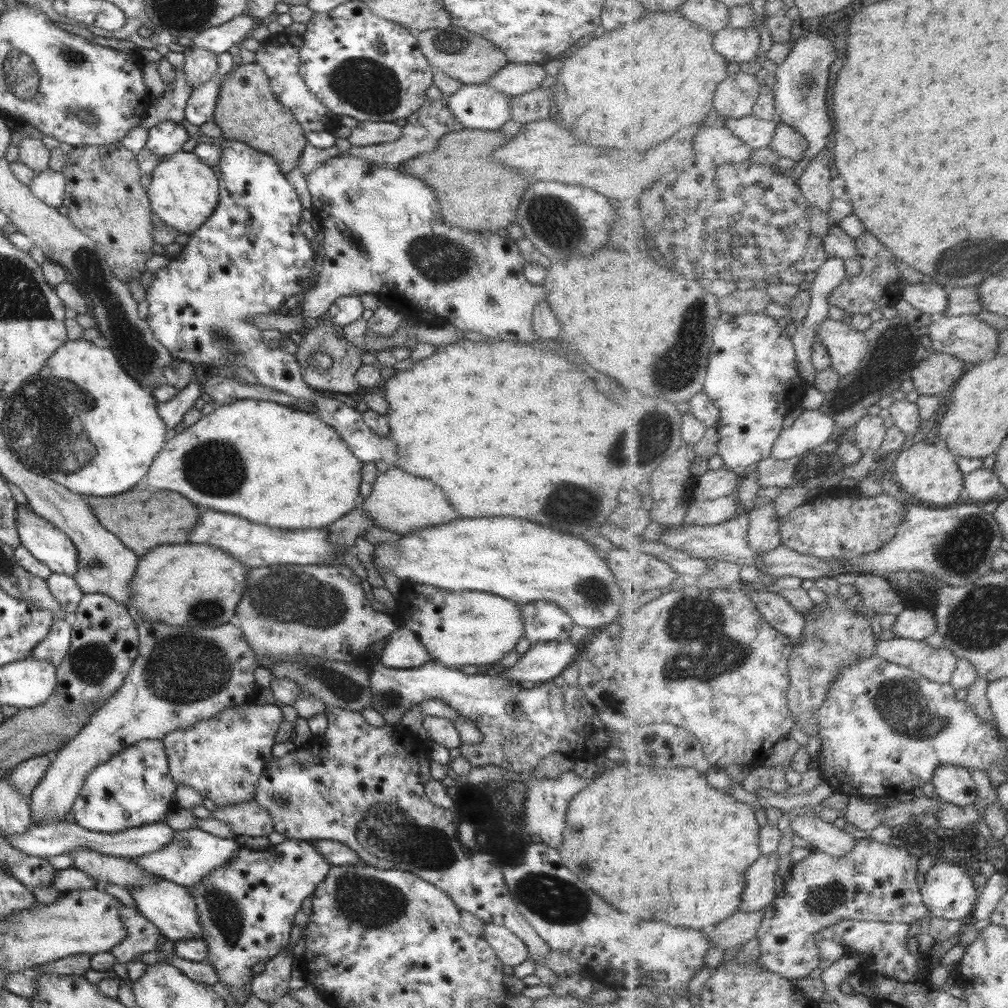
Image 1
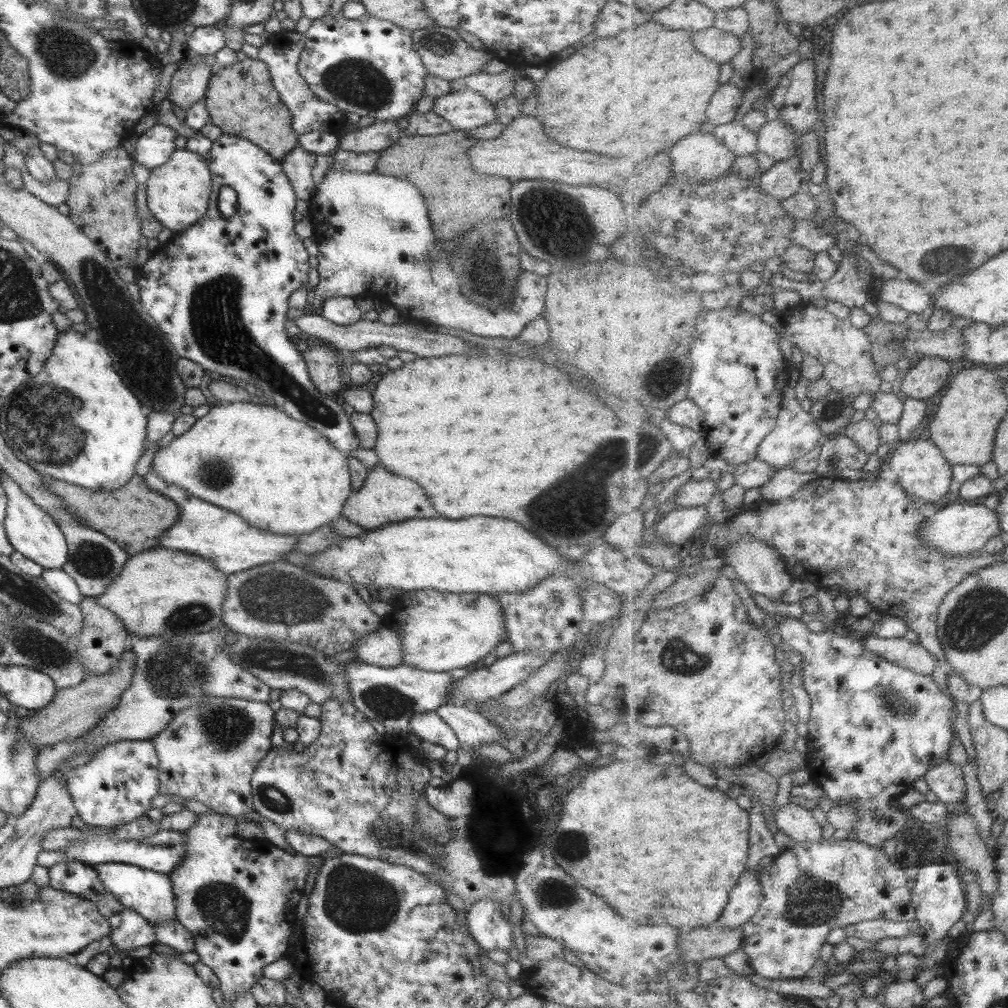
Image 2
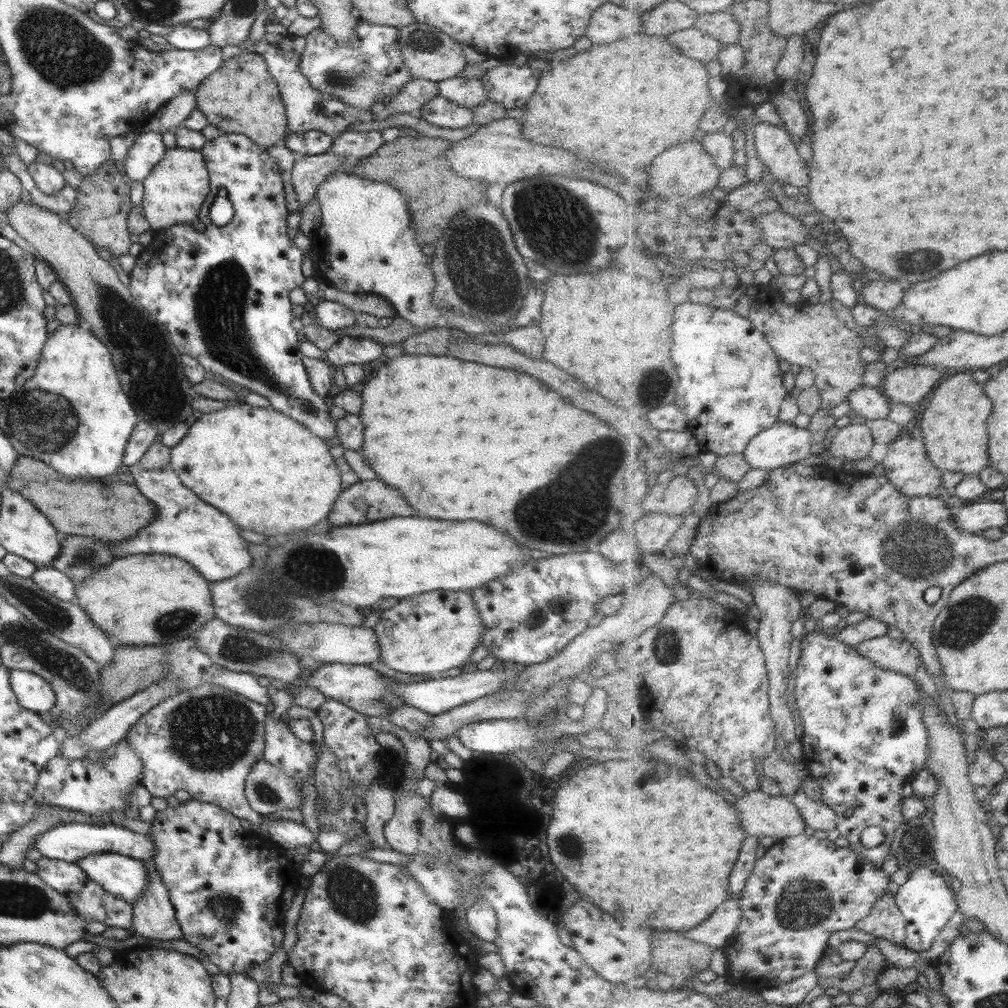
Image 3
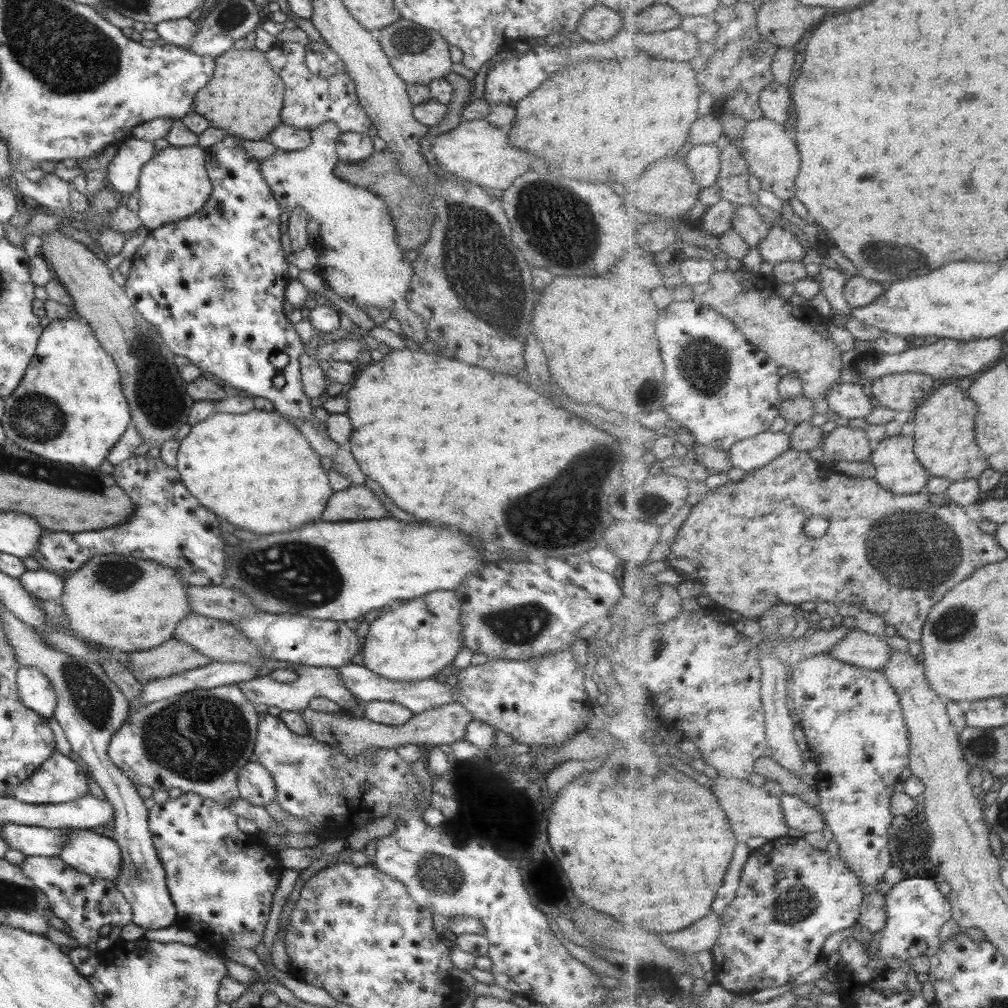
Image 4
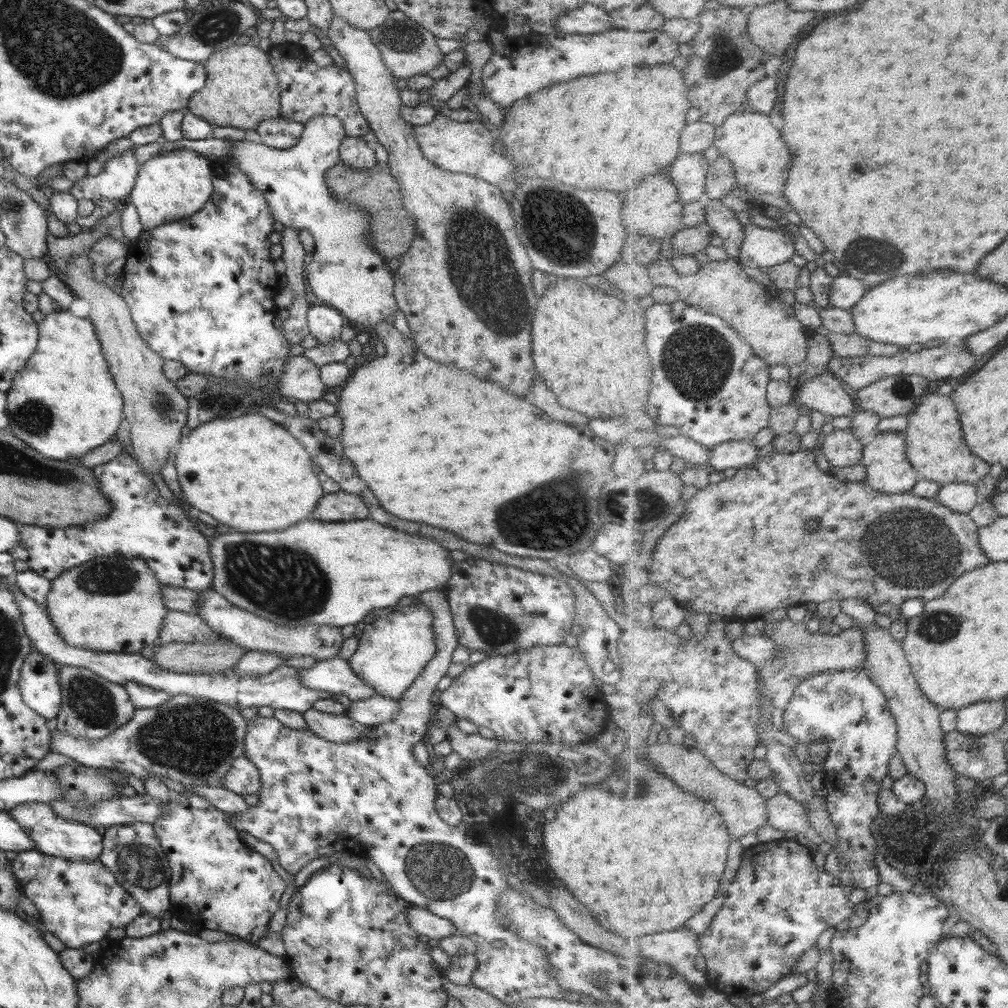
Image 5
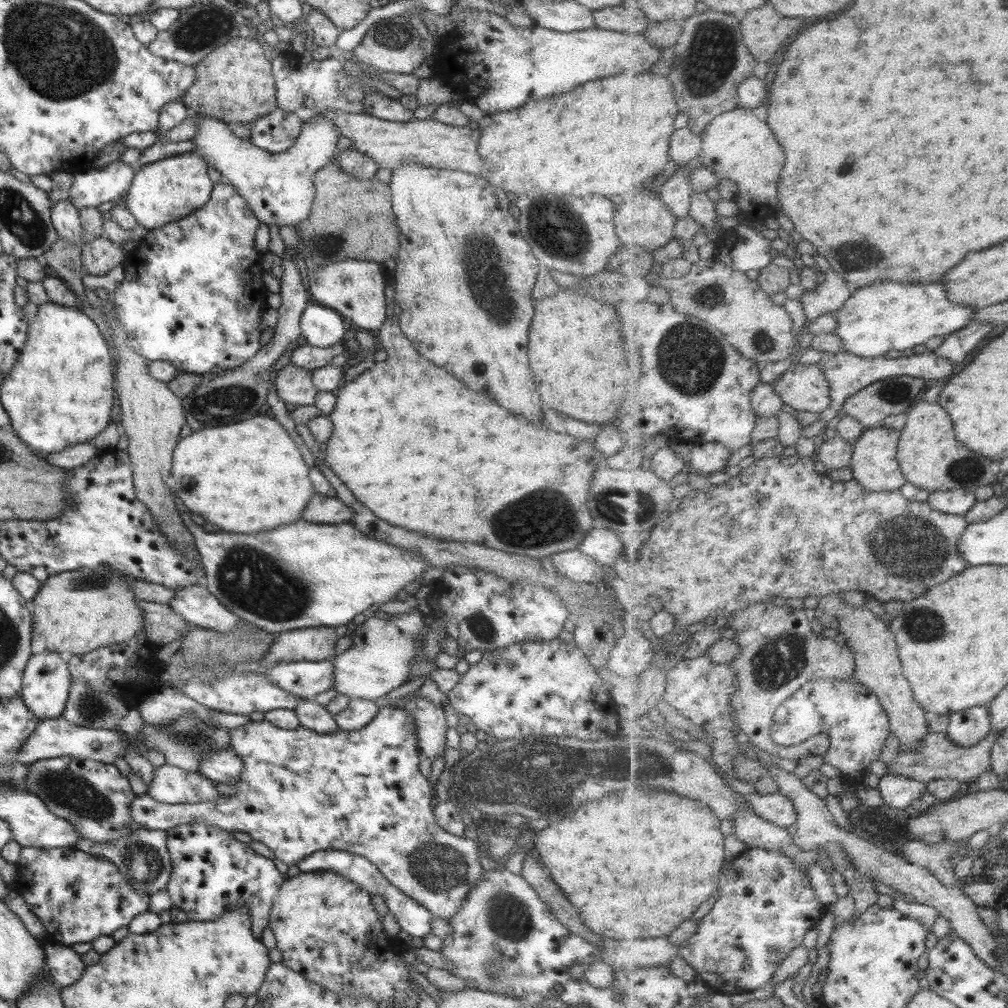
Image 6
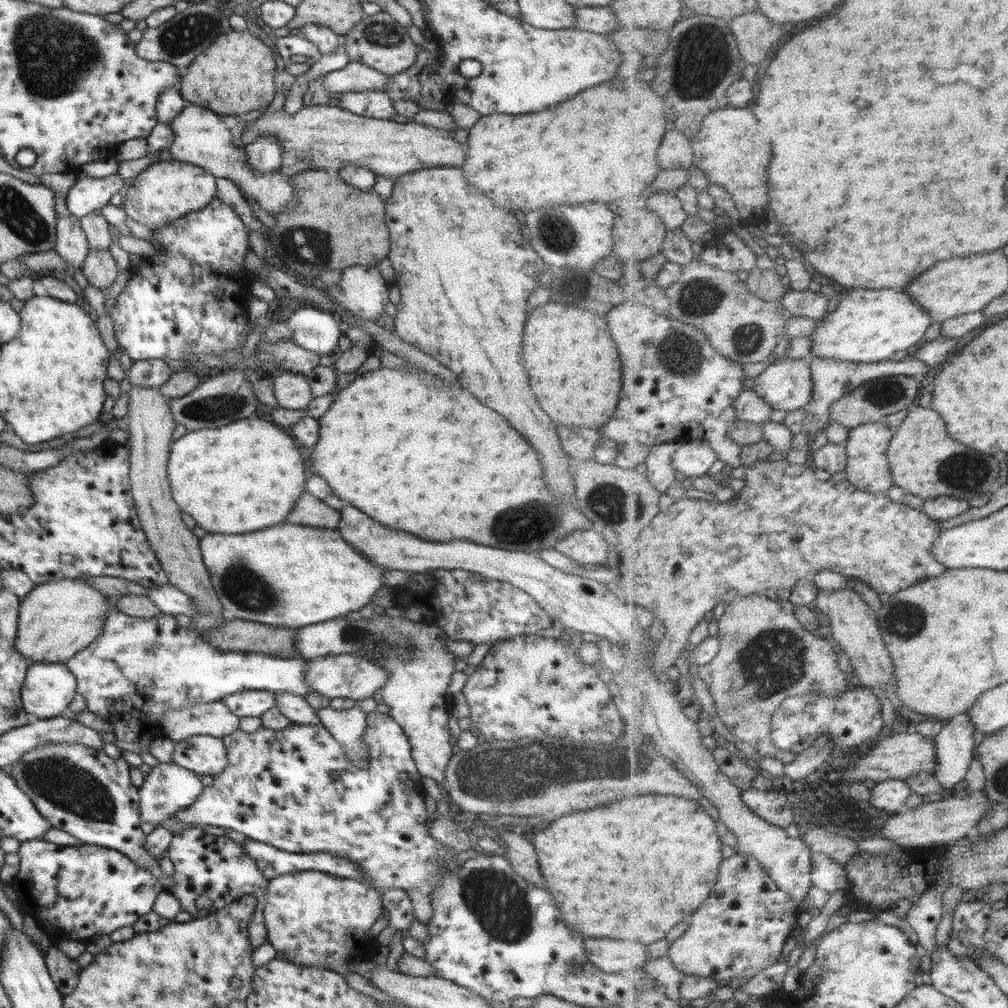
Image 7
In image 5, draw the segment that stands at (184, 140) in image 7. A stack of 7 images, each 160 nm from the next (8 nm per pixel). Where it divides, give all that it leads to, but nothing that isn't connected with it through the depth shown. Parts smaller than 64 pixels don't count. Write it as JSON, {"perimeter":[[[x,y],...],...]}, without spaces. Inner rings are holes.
{"perimeter":[[[317,115],[312,116],[311,119],[305,121],[303,126],[304,128],[301,132],[299,142],[297,142],[293,148],[268,148],[263,144],[255,144],[255,142],[249,142],[249,140],[242,139],[241,141],[231,141],[231,148],[228,148],[228,151],[223,157],[226,157],[227,162],[234,164],[234,167],[241,174],[244,174],[250,180],[250,183],[259,191],[259,194],[262,196],[263,200],[265,200],[265,203],[267,203],[267,209],[271,212],[271,217],[274,218],[274,222],[279,222],[279,224],[282,224],[287,228],[291,227],[295,230],[308,230],[310,232],[314,240],[314,247],[312,250],[312,260],[309,260],[309,264],[304,264],[304,278],[307,278],[307,284],[309,284],[309,288],[311,288],[313,294],[316,296],[317,303],[322,303],[338,310],[343,316],[345,316],[345,318],[351,320],[351,322],[356,322],[356,324],[361,324],[361,326],[364,326],[366,331],[369,332],[380,320],[383,320],[385,316],[394,315],[395,311],[398,309],[392,295],[395,277],[393,275],[394,263],[382,258],[382,256],[379,256],[368,245],[368,240],[366,239],[366,236],[368,235],[368,217],[363,213],[363,209],[361,209],[361,207],[357,207],[357,205],[347,205],[345,202],[335,201],[335,198],[332,198],[331,194],[329,194],[328,187],[324,182],[324,174],[326,170],[341,162],[338,155],[338,149],[341,142],[346,138],[341,121],[337,117],[331,115]]]}

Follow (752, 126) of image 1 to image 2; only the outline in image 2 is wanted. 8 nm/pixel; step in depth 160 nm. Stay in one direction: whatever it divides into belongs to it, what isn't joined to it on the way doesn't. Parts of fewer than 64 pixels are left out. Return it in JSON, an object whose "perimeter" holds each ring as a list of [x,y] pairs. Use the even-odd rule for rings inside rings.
{"perimeter":[[[735,122],[719,124],[714,128],[713,134],[739,157],[755,154],[760,150],[759,134],[744,124]]]}

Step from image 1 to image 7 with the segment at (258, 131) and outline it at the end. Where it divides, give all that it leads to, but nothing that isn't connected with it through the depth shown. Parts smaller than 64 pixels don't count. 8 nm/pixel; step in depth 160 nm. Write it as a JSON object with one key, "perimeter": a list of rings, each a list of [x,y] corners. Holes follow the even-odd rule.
{"perimeter":[[[247,30],[224,32],[183,71],[177,87],[186,104],[207,108],[217,116],[245,118],[263,111],[273,100],[275,61],[271,49]]]}

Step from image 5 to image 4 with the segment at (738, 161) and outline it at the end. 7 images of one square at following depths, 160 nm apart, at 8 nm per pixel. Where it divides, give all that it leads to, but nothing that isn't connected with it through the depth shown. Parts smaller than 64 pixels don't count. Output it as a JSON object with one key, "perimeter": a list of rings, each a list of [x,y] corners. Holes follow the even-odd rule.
{"perimeter":[[[767,117],[748,121],[737,147],[744,149],[742,153],[749,163],[750,174],[760,179],[762,190],[772,192],[781,201],[789,201],[796,196],[795,180],[801,172],[802,156],[797,144],[785,134],[783,125]]]}

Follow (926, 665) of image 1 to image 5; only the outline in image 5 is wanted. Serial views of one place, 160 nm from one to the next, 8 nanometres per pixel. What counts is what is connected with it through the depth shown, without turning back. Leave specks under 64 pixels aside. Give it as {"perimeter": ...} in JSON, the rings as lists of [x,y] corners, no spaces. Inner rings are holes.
{"perimeter":[[[786,618],[781,622],[767,624],[763,633],[780,646],[778,655],[772,661],[758,665],[758,675],[762,682],[761,696],[769,699],[777,711],[788,707],[797,688],[808,676],[818,672],[859,670],[867,658],[864,634],[856,625],[837,635],[821,634],[818,631],[809,632],[805,628],[805,621],[793,622]]]}

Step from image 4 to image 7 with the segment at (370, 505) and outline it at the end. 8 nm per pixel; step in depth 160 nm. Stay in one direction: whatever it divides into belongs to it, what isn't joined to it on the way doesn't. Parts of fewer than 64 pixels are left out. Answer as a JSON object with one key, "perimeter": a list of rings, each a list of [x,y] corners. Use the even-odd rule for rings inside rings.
{"perimeter":[[[301,492],[297,502],[293,504],[293,510],[287,514],[285,522],[333,530],[338,525],[339,519],[338,511],[331,509],[317,498],[309,496],[307,492]]]}

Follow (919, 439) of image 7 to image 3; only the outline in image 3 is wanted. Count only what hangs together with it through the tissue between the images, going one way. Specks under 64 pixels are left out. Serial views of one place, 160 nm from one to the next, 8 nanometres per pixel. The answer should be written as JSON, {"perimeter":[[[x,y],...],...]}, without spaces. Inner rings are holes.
{"perimeter":[[[955,372],[947,377],[932,394],[928,407],[920,413],[920,429],[924,437],[924,443],[932,463],[942,471],[952,470],[953,472],[963,472],[966,475],[979,475],[989,464],[989,431],[988,420],[991,418],[993,402],[991,398],[983,392],[983,384],[975,382],[971,374],[965,372]]]}

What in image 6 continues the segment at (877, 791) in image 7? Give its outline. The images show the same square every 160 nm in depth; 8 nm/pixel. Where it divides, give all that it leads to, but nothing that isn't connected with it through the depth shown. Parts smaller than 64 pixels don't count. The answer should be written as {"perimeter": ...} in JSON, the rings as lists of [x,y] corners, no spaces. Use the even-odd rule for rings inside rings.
{"perimeter":[[[891,772],[880,778],[878,789],[883,795],[885,806],[899,809],[910,807],[911,802],[923,798],[928,792],[927,782]]]}

